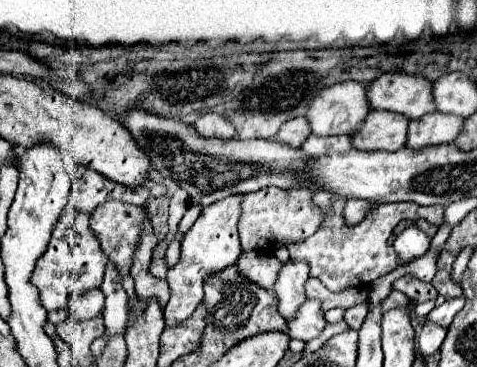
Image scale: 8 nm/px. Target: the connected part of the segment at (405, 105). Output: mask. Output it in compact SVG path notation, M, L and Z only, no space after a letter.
M401 72L381 74L367 88L371 110L389 110L407 116L409 120L435 112L433 84L421 76Z

